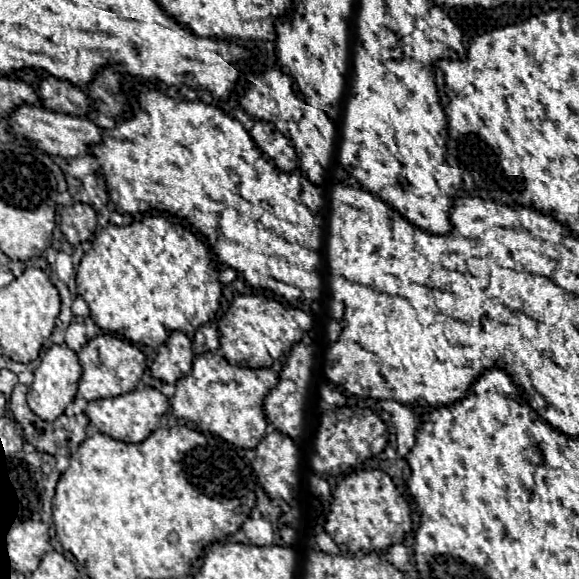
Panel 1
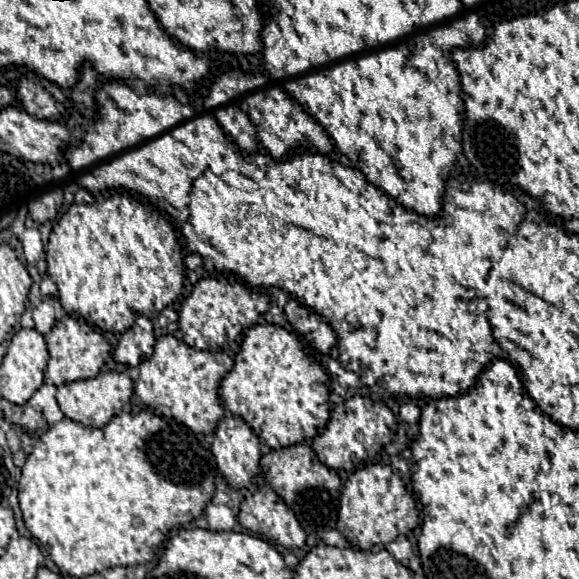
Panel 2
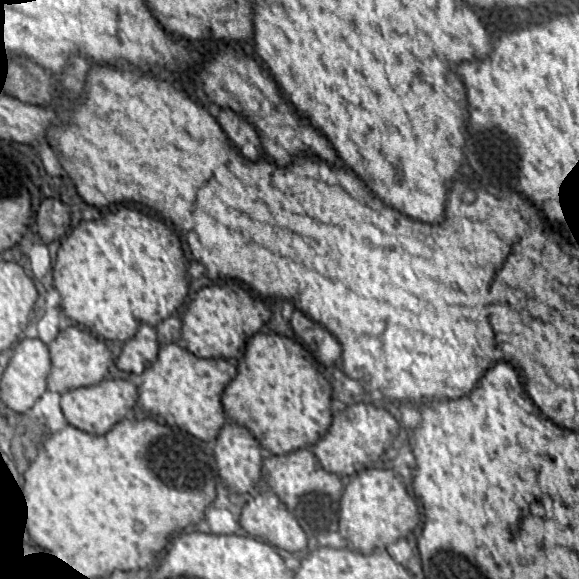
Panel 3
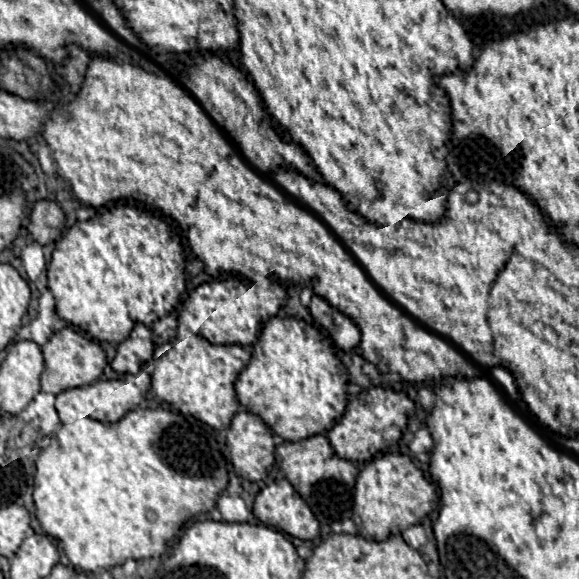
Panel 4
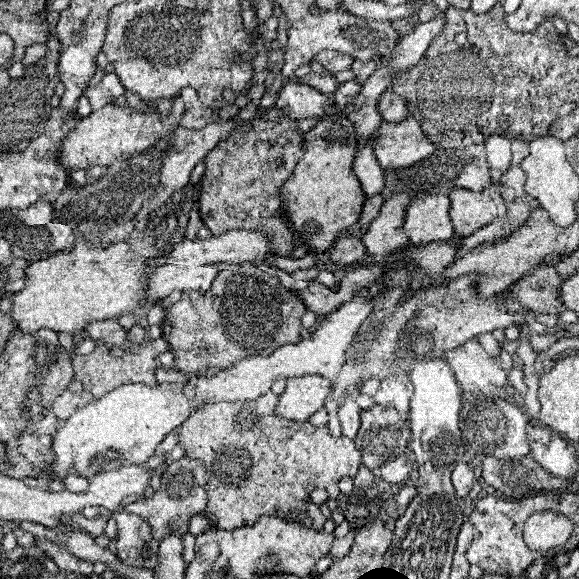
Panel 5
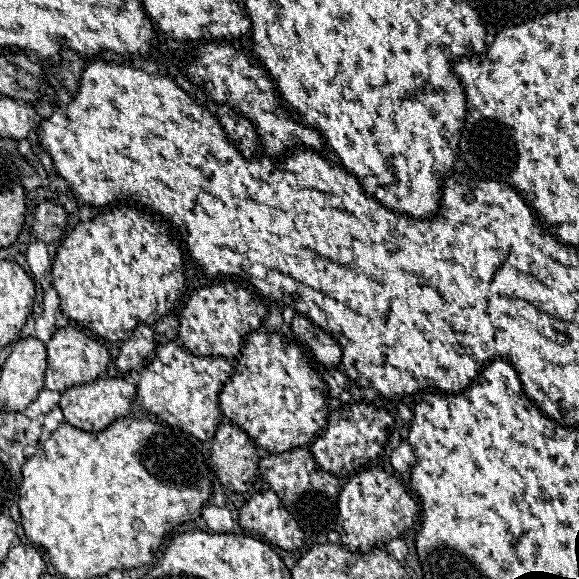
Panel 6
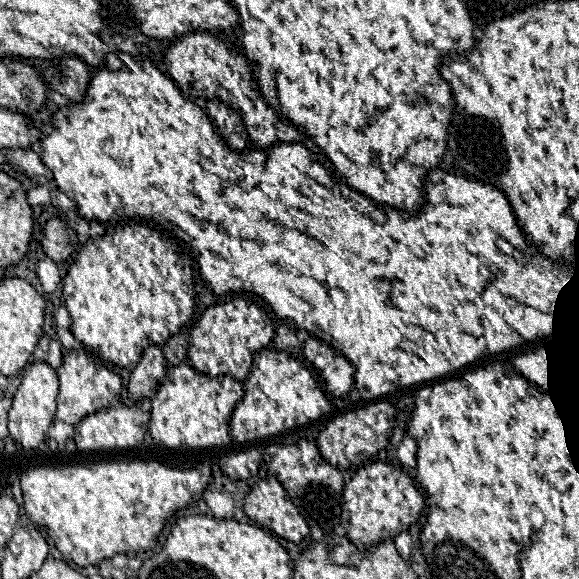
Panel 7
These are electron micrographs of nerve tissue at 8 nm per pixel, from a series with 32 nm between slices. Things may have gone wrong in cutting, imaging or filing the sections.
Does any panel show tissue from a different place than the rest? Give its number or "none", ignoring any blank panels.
5

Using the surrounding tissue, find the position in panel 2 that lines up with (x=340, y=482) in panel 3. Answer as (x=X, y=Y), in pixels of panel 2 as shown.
(x=338, y=477)

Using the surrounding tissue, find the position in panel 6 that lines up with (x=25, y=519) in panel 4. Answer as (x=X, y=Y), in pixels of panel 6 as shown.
(x=13, y=529)

